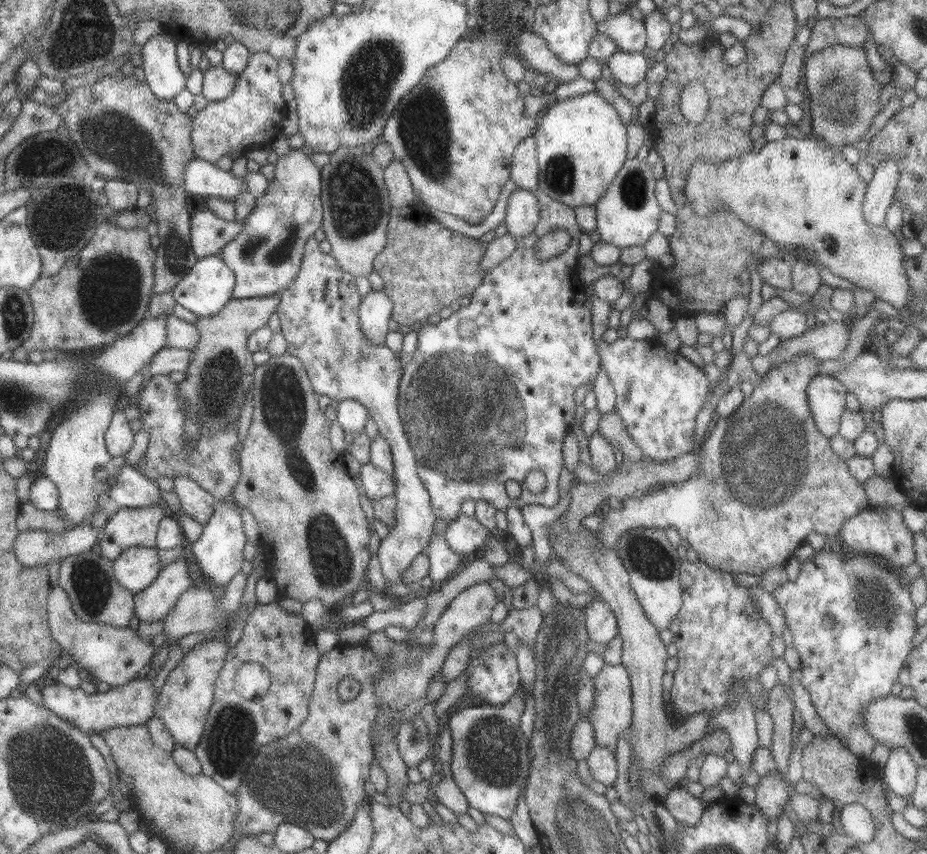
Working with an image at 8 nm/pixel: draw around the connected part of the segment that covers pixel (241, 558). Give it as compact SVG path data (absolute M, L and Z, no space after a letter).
M232 497L226 498L217 507L213 520L206 525L202 538L191 545L197 563L213 589L221 592L230 585L237 574L243 572L246 564L244 550L246 550L248 540L249 536L246 534L245 520L240 506L234 502Z

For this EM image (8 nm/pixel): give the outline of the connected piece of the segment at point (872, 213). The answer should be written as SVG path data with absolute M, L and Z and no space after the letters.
M886 157L874 168L862 203L862 214L868 224L875 227L885 224L887 208L893 203L898 179L899 168L892 157Z

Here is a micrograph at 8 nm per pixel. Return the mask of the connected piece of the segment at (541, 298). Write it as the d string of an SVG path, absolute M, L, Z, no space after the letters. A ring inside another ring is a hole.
M539 188L534 191L538 202L540 203L540 220L532 234L524 236L522 239L517 239L516 249L511 256L498 263L494 268L486 271L485 278L480 287L470 296L470 305L462 307L460 310L454 312L447 319L442 319L440 323L424 325L424 328L419 332L419 347L416 354L411 356L410 361L405 365L404 376L401 382L401 393L399 396L402 420L406 425L406 432L409 433L410 443L412 443L415 452L417 453L418 468L422 479L426 482L426 487L429 489L430 496L432 496L432 508L436 512L439 520L458 520L462 516L462 504L467 500L482 500L492 504L492 507L498 510L506 511L511 507L522 507L526 505L537 505L545 508L556 507L560 499L560 473L564 468L564 460L562 453L562 446L564 438L570 432L570 426L574 422L576 404L574 402L574 392L580 386L592 384L597 379L597 374L600 372L601 364L599 352L597 351L596 340L593 337L593 322L592 322L592 307L590 298L586 296L586 285L581 282L577 276L577 261L578 256L578 240L582 236L582 231L578 226L575 211L550 198L544 194ZM563 230L571 236L570 246L567 253L554 257L546 261L538 261L536 253L534 253L534 245L538 239L544 234L552 231ZM532 470L537 470L544 474L546 478L546 488L538 494L533 494L525 486L526 475ZM513 480L517 482L522 488L522 494L515 500L512 500L506 493L506 481Z

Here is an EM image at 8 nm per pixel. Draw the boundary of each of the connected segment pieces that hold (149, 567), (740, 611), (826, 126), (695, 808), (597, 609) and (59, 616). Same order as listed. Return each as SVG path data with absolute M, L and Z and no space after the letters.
M130 548L115 560L118 582L136 596L145 592L146 588L150 588L166 566L160 560L158 549Z
M700 559L684 560L680 565L682 607L668 630L674 634L671 642L678 647L678 668L673 673L674 682L669 688L670 702L682 720L696 717L701 712L715 717L727 704L733 682L754 680L763 675L763 668L775 659L770 648L773 634L771 626L759 614L748 587L736 584L734 579L732 573L712 568Z
M834 45L814 52L804 62L804 80L808 86L804 106L810 108L814 138L834 148L857 146L879 113L881 86L874 79L866 57L864 48Z
M684 785L673 786L662 804L679 822L680 826L694 826L700 822L704 801L691 795Z
M600 600L586 606L584 612L589 639L598 642L601 646L606 646L618 634L617 618L614 613Z
M62 586L53 588L49 599L51 629L55 640L62 646L63 654L72 657L86 674L106 682L113 688L124 686L139 676L152 662L158 648L152 639L144 639L131 627L117 627L111 624L91 623L82 620L73 607L68 592Z

